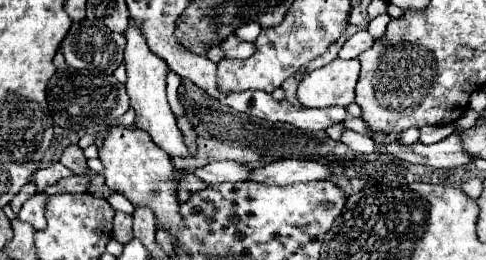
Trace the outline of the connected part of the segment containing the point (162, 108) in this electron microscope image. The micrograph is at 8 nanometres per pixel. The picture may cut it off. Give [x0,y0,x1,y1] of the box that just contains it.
[124,21,188,157]

